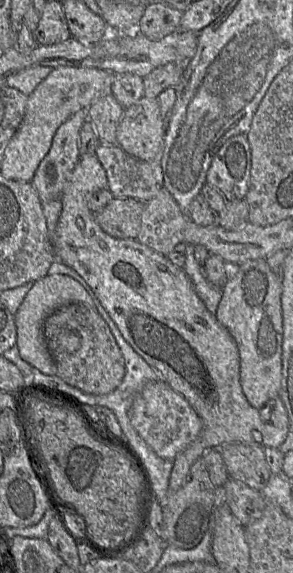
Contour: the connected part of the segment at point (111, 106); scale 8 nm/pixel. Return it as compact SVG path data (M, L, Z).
M112 93L98 97L87 108L87 118L92 122L100 143L117 144L116 131L123 110Z

